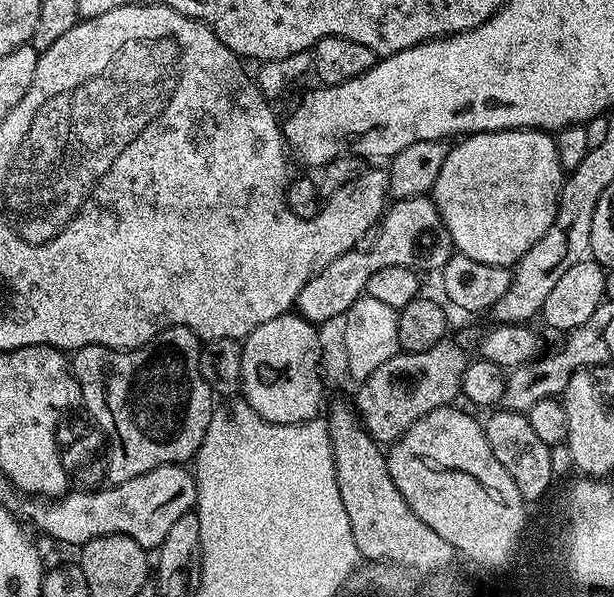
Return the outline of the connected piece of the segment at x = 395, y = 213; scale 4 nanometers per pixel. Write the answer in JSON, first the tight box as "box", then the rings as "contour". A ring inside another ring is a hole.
{"box":[296,196,454,323],"contour":[[[432,196],[402,197],[394,200],[384,210],[379,239],[370,249],[344,253],[332,261],[299,291],[296,312],[308,321],[322,323],[344,318],[349,308],[368,290],[371,275],[383,267],[407,267],[424,271],[440,269],[454,255],[453,240],[435,207]],[[394,204],[394,205],[393,205]],[[393,205],[393,206],[392,206]],[[385,223],[385,225],[384,225]]]}

